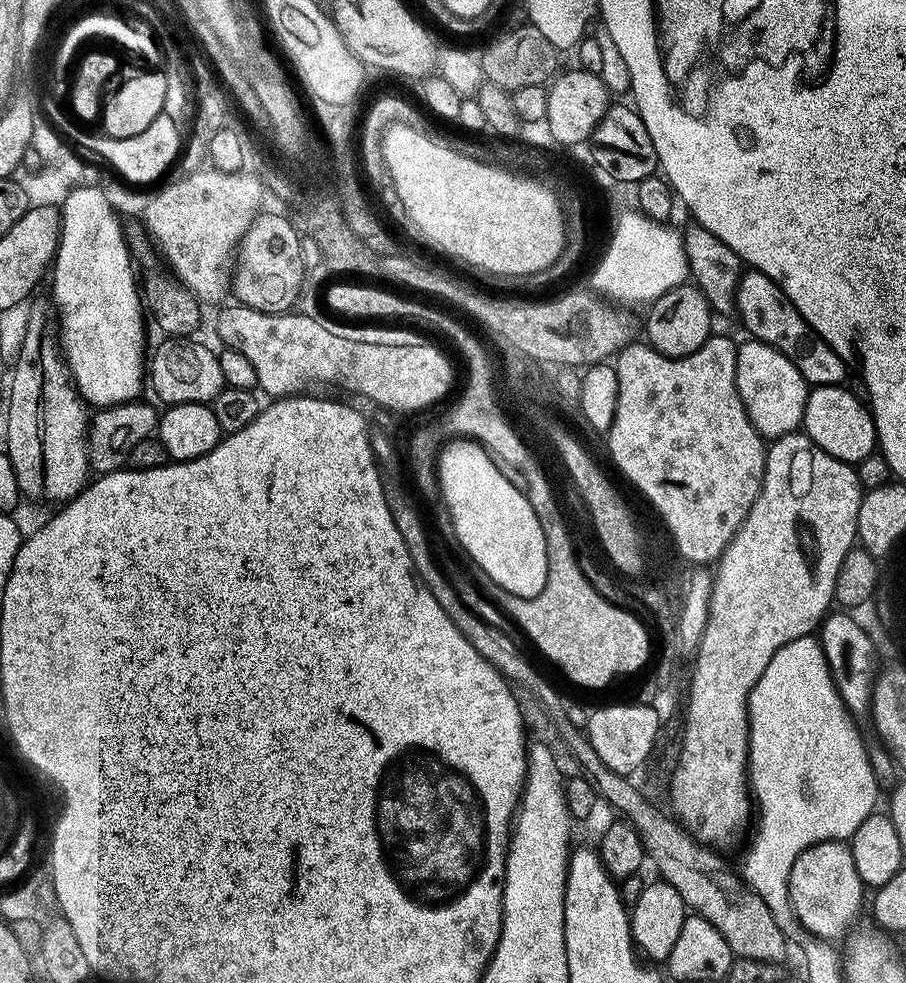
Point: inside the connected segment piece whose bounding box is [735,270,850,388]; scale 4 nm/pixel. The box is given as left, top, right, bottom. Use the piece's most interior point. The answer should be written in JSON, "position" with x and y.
{"position":[768,316]}

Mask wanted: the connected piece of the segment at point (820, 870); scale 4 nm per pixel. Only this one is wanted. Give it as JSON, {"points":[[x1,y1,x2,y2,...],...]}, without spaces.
{"points":[[827,840,810,846,794,862,788,879,792,909,807,932,820,940,843,941,857,927,859,904,864,900,866,885,858,878,851,847,842,840]]}

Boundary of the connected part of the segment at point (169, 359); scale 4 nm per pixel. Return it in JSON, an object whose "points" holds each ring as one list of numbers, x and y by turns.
{"points":[[168,336,161,339,162,342,156,349,151,349,150,359,146,364,146,380,152,384,152,392,161,400,161,405,171,406,173,404,207,404,211,405,212,399,226,386,224,380,224,368,220,360,204,344,199,344,198,339,186,336]]}

